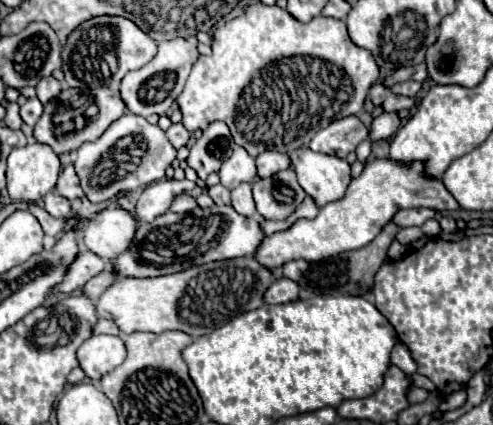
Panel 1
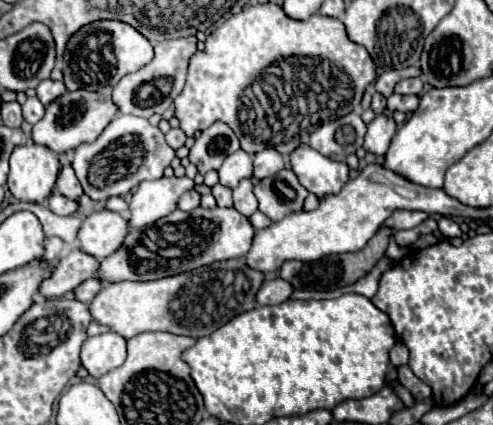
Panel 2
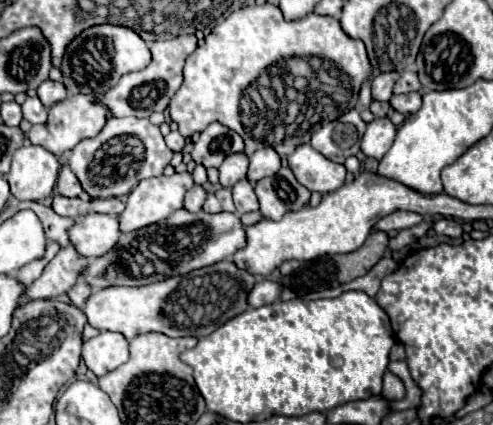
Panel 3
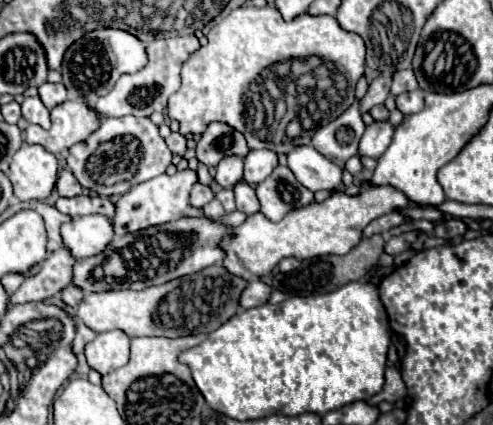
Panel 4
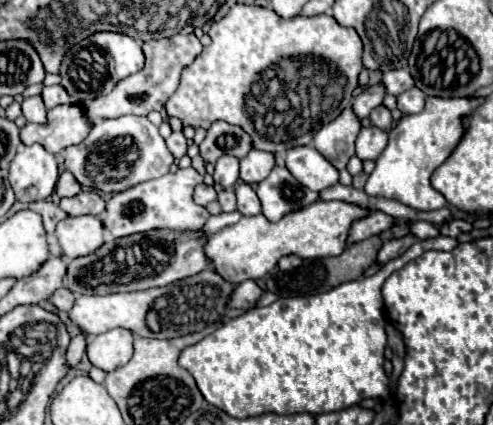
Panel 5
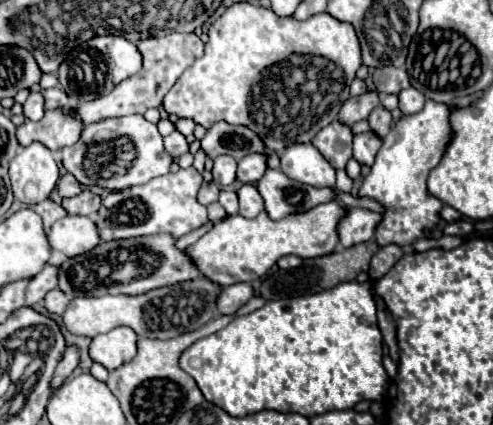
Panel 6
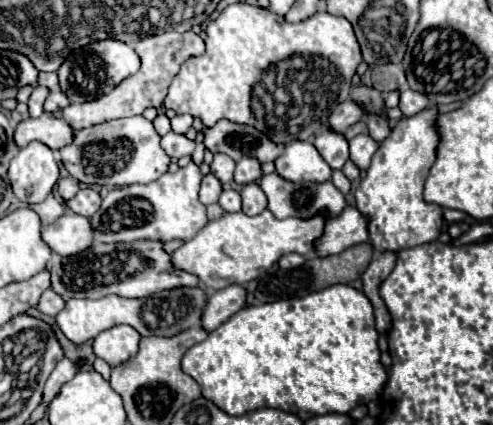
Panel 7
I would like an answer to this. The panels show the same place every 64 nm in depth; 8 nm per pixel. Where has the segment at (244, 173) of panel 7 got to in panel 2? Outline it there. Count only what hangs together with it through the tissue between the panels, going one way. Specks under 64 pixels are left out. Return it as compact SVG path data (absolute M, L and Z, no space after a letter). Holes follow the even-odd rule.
M266 148L264 152L258 152L254 156L254 172L252 176L256 180L274 176L278 170L284 168L284 158L280 156L280 152L276 152L274 148Z

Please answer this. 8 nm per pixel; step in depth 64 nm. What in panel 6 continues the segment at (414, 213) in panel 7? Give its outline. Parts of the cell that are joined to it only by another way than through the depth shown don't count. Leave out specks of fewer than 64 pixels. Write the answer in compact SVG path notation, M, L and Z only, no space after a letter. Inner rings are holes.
M428 100L422 112L402 116L396 126L382 138L382 148L376 154L374 164L370 166L370 174L360 184L358 196L372 198L384 206L382 222L376 226L376 242L378 246L396 244L402 248L412 246L420 238L430 238L430 232L440 222L442 202L428 194L426 180L430 170L440 162L448 142L450 142L450 108L446 104Z

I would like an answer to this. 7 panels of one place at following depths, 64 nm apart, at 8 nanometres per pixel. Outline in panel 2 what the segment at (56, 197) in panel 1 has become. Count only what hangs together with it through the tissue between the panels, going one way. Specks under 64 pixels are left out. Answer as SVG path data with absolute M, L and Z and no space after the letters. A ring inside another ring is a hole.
M54 192L54 194L50 196L48 206L50 206L50 210L52 210L54 214L58 214L58 216L70 216L70 214L74 214L74 212L78 210L78 202L64 198L60 192Z

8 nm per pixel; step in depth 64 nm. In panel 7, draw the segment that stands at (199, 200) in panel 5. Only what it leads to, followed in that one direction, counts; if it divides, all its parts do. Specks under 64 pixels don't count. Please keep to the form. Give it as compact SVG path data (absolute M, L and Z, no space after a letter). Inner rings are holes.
M210 172L202 178L202 188L200 188L200 202L202 204L214 204L218 202L220 198L220 192L222 192L222 182Z

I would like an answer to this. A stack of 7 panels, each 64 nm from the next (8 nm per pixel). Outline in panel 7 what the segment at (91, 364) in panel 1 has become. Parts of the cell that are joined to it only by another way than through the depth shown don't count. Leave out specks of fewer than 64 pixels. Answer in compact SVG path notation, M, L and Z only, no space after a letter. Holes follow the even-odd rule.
M120 324L100 332L94 338L94 352L110 366L118 366L138 352L138 342L140 334L132 326Z

